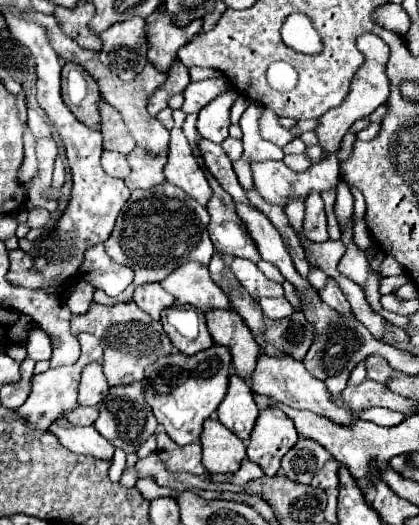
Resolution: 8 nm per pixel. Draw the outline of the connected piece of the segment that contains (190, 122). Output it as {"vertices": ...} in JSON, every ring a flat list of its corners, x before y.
{"vertices":[[186,116,184,120,184,134,186,138,190,140,190,144,194,146,194,156,200,158,200,152,198,152,198,144,196,144,196,138,198,138,198,130,196,130,196,116]]}

